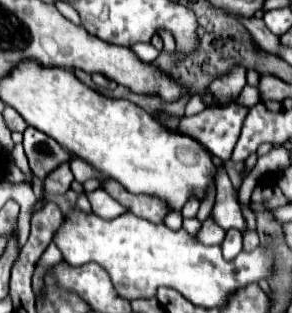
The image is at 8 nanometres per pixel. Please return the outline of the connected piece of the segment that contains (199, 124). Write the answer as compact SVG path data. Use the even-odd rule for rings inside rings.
M229 103L219 111L201 111L193 117L181 117L179 133L185 133L205 145L221 161L229 161L237 143L237 131L247 115L247 107Z

